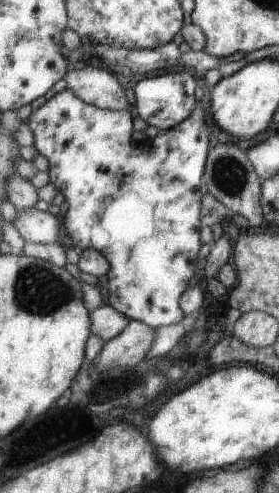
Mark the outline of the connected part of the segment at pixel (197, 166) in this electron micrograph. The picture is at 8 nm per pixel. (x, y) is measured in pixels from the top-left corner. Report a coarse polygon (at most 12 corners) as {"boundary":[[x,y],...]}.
{"boundary":[[70,88],[28,119],[107,304],[179,322],[200,241],[204,109],[132,147]]}

